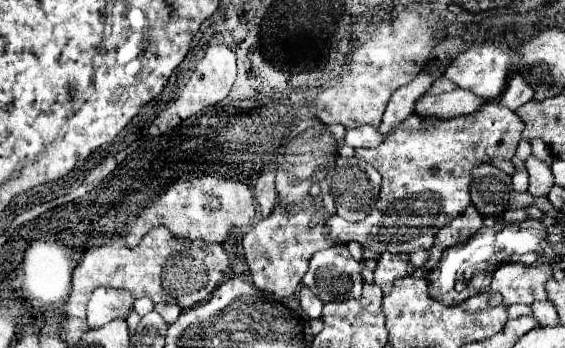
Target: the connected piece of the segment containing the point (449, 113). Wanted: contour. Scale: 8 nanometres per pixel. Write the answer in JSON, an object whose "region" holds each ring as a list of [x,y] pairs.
{"region":[[[454,89],[450,93],[440,93],[440,95],[422,95],[416,103],[416,113],[422,117],[438,117],[438,119],[450,119],[458,115],[468,115],[478,111],[482,105],[486,105],[486,99],[476,97],[468,89]]]}

